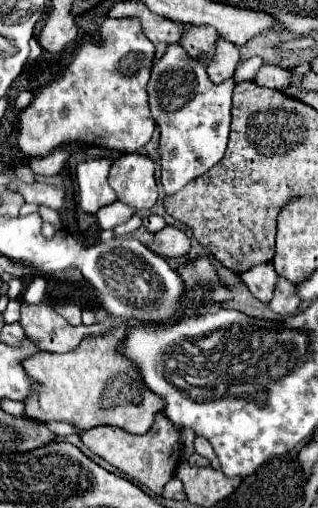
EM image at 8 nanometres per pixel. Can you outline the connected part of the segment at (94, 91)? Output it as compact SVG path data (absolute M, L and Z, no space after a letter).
M133 16L127 18L105 18L101 28L101 42L99 44L85 44L77 52L75 60L69 68L37 92L35 100L22 110L18 119L18 144L27 156L47 156L61 144L72 142L86 142L93 146L121 150L121 152L137 152L143 148L155 130L155 120L149 112L149 96L147 96L147 82L151 76L151 64L155 56L155 46L149 44L149 38L141 30L141 22Z

